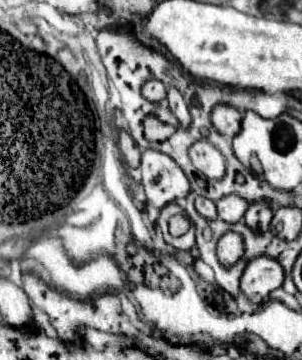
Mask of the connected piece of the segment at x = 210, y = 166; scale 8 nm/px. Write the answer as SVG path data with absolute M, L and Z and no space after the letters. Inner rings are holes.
M199 140L191 146L189 150L189 158L193 162L193 166L211 180L219 180L221 176L225 176L225 158L223 154L211 146L207 140Z

